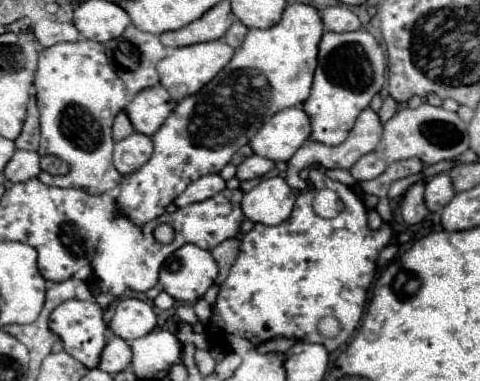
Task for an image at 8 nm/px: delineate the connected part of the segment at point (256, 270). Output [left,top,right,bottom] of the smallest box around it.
[212,180,392,352]

